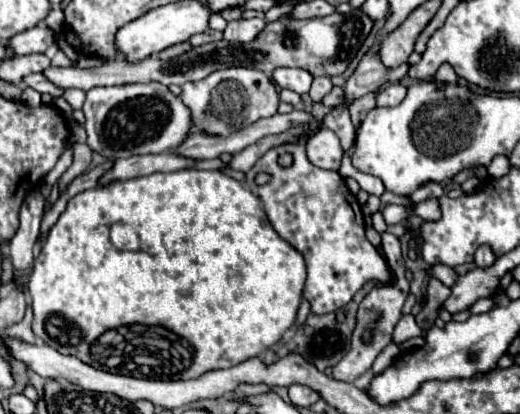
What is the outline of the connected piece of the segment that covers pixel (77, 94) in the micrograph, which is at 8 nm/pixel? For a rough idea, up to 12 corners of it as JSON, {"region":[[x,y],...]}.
{"region":[[64,89],[66,99],[74,109],[82,109],[86,91]]}

